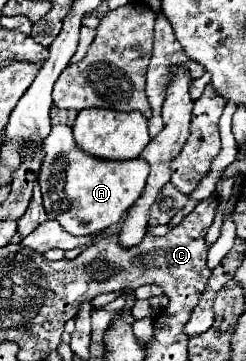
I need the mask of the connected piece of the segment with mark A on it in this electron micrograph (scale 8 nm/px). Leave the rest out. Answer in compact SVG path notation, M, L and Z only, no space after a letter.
M68 125L52 127L44 139L44 151L46 157L38 177L44 209L48 217L66 227L70 235L92 235L118 223L146 185L148 165L144 159L106 161L86 155L76 145Z

